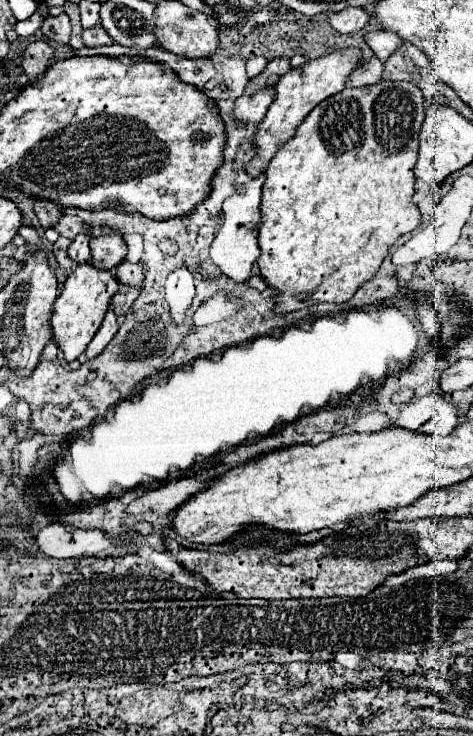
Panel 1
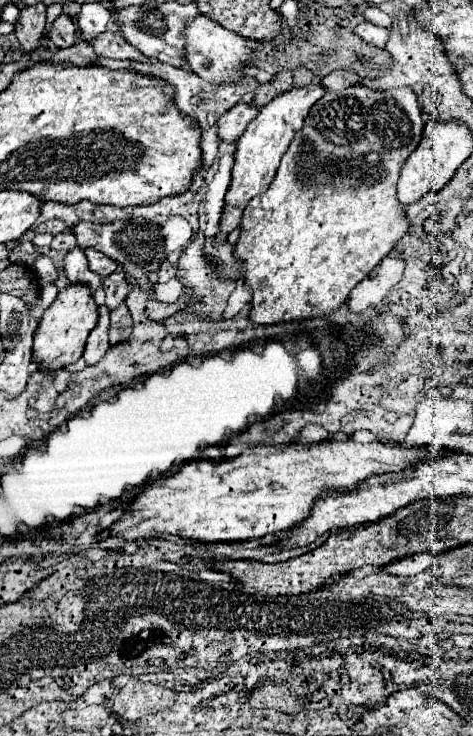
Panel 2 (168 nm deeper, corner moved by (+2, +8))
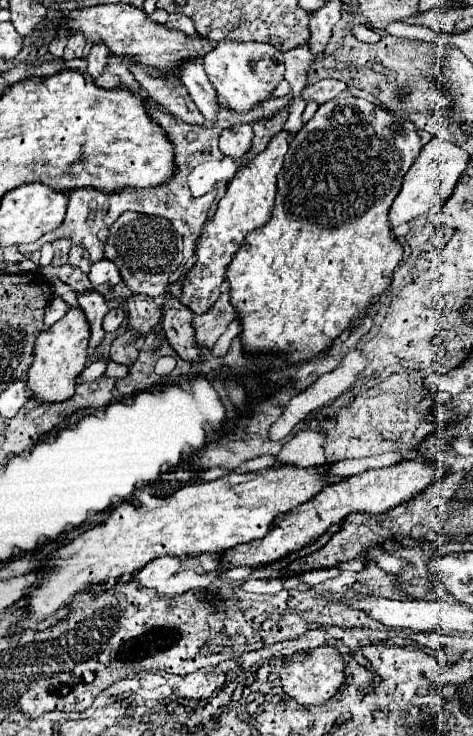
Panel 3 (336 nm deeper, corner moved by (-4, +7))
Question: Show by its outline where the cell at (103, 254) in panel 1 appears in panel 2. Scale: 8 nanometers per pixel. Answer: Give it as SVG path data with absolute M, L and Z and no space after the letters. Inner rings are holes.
M90 248L86 252L86 258L88 258L88 264L90 264L90 270L98 272L100 276L110 276L112 272L118 270L118 266L110 258L102 256L102 252L96 252L94 248Z

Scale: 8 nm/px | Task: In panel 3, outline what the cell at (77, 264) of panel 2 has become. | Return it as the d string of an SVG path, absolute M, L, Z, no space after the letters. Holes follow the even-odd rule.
M86 289L78 295L78 305L84 309L86 313L86 319L90 323L90 329L92 329L92 337L90 337L90 349L98 347L104 339L104 329L102 329L102 319L104 315L108 313L108 307L106 307L106 301L104 297L94 291L94 289Z

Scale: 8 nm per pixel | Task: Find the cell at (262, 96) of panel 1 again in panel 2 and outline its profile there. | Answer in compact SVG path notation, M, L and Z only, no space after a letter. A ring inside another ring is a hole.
M236 104L234 110L226 112L226 116L218 120L218 138L224 142L238 140L238 136L242 136L242 132L250 124L250 120L254 120L254 116L258 116L258 110L254 106Z

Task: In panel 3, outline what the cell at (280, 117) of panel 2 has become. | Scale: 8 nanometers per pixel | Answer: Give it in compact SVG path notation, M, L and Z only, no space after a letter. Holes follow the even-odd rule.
M282 129L268 141L268 147L264 151L256 153L252 161L244 163L236 171L236 175L228 183L224 197L218 203L216 215L202 227L202 235L196 241L198 259L184 279L182 297L180 297L180 301L194 313L208 311L210 305L220 297L220 285L224 281L224 273L228 263L232 261L232 255L236 253L236 249L252 229L264 225L270 219L274 207L274 195L276 195L276 175L282 169L282 161L288 153L288 145L292 143L294 135L296 133Z

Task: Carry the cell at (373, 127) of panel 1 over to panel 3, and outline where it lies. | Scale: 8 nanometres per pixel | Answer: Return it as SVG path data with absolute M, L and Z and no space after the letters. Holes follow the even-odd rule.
M350 93L334 97L332 101L318 107L314 117L296 133L294 141L290 143L290 149L288 149L286 159L284 159L284 167L278 173L278 193L276 193L276 203L274 203L274 211L270 215L270 221L264 223L264 227L258 227L252 233L248 233L248 237L244 239L244 245L240 245L240 249L234 253L232 263L226 271L226 277L230 281L232 305L238 313L240 323L242 323L244 349L248 349L252 353L262 353L262 351L286 353L292 363L304 361L304 359L310 359L310 357L322 353L326 347L330 347L332 341L354 319L368 313L372 299L388 289L388 285L392 281L392 273L402 259L402 245L392 235L392 229L388 223L388 211L390 211L390 205L402 187L406 171L410 169L410 165L418 157L420 149L422 149L422 141L420 141L418 129L402 113L390 113L388 109L382 109L382 107L378 107L366 99L354 97Z

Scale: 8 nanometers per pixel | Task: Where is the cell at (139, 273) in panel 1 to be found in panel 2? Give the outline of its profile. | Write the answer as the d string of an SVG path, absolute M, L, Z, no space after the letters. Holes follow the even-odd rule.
M114 272L108 278L104 278L102 286L104 286L104 292L106 292L106 306L110 310L118 308L126 300L128 292L132 290L132 286L126 284L126 276L122 276L122 272Z

